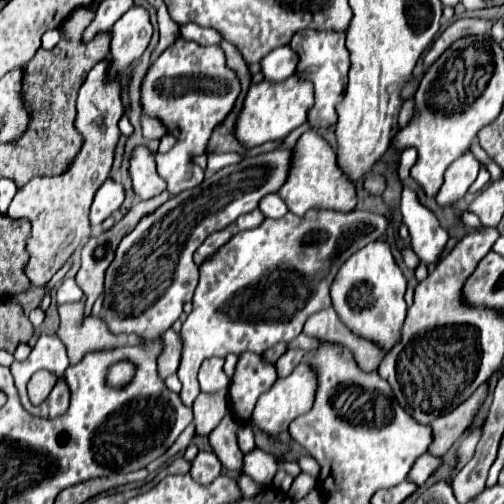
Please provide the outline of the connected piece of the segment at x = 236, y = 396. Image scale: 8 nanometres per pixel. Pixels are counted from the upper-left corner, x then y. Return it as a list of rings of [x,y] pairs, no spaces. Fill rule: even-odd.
[[[241,354],[229,386],[229,406],[235,418],[249,422],[259,394],[267,392],[275,380],[273,364],[265,364],[257,354]]]

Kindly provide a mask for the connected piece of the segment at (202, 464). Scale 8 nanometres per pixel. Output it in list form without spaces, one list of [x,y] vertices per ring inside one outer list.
[[[199,452],[191,464],[189,474],[199,484],[211,484],[221,474],[221,462],[213,452]]]

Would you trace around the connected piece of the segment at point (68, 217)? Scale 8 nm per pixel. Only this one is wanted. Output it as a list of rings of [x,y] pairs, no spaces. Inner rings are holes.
[[[107,60],[99,62],[85,78],[79,98],[75,128],[83,136],[83,146],[79,154],[71,160],[67,170],[55,178],[33,178],[23,188],[17,190],[7,212],[19,212],[31,222],[31,238],[27,240],[27,250],[31,254],[27,264],[27,276],[33,286],[45,286],[51,276],[65,264],[65,260],[75,252],[83,238],[89,238],[89,208],[95,190],[107,180],[115,144],[119,140],[117,122],[123,116],[121,102],[121,78],[107,78]]]

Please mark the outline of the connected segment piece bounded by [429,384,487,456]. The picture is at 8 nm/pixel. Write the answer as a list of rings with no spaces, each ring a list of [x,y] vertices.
[[[487,384],[479,386],[475,390],[475,394],[471,394],[453,412],[449,412],[445,416],[439,416],[435,422],[431,422],[431,430],[433,430],[435,438],[431,442],[429,454],[443,456],[455,444],[455,440],[461,438],[461,434],[471,426],[477,410],[479,410],[479,406],[483,404],[485,392],[487,392]]]

